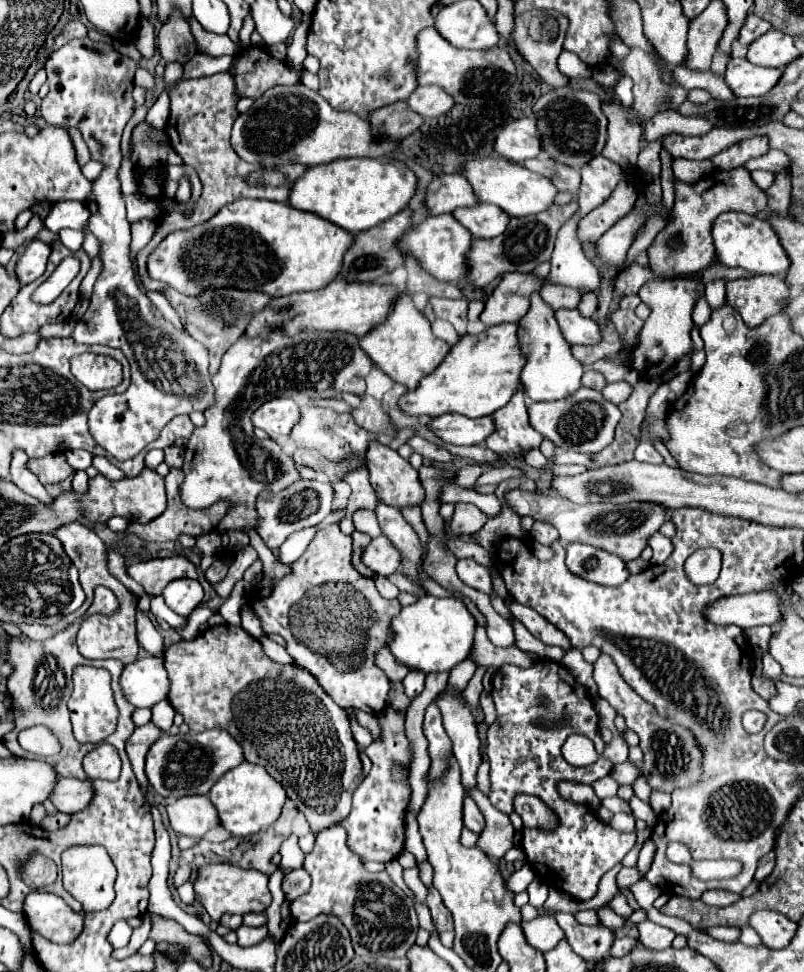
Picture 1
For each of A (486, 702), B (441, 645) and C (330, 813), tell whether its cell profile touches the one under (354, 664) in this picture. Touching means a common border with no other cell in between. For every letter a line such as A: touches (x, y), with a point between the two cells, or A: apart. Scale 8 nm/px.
A: apart
B: touches (389, 626)
C: touches (320, 686)

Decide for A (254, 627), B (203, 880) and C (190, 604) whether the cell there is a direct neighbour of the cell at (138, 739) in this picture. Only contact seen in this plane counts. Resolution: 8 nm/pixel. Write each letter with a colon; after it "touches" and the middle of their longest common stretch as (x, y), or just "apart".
A: apart
B: apart
C: apart

